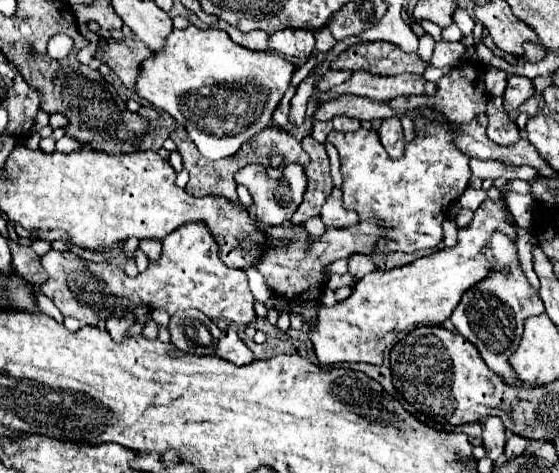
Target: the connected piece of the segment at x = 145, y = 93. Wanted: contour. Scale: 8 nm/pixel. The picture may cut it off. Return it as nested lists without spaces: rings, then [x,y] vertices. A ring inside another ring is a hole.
[[[189,25],[187,29],[173,29],[165,39],[165,47],[153,51],[141,67],[135,81],[135,93],[141,99],[147,99],[153,107],[167,111],[179,125],[183,125],[197,145],[199,153],[205,159],[223,159],[231,157],[239,147],[261,133],[271,121],[273,111],[277,109],[283,93],[287,91],[295,65],[285,61],[279,53],[273,51],[249,51],[229,39],[225,31],[219,29],[197,29]]]

